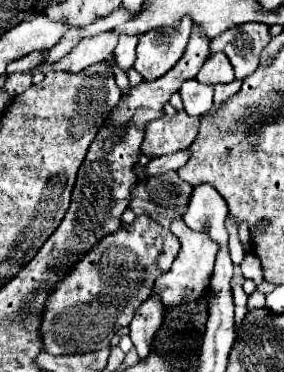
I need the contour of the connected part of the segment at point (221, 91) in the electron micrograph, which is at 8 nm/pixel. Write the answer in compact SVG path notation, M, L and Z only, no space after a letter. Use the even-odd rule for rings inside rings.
M231 81L231 83L215 85L215 105L221 105L227 97L235 95L239 89L241 89L241 81Z

